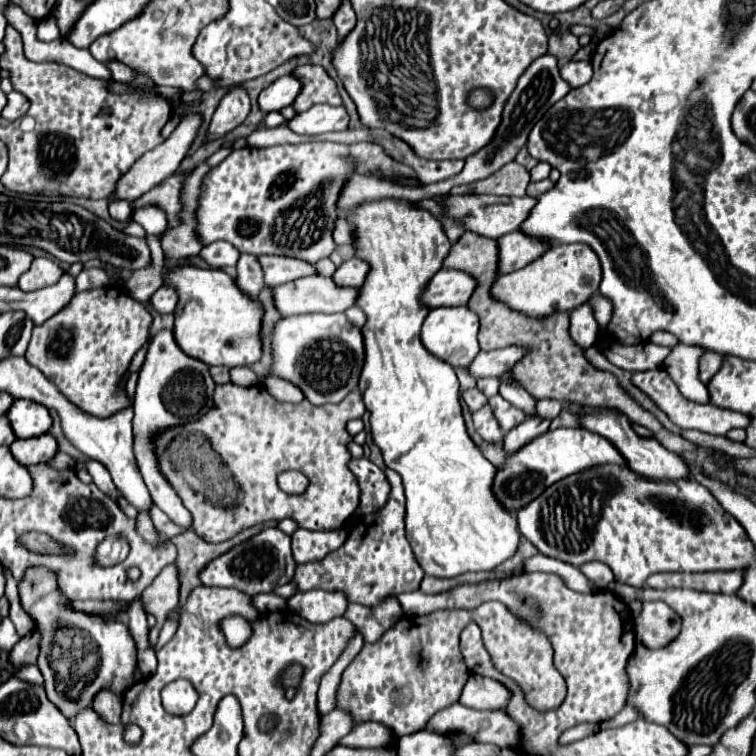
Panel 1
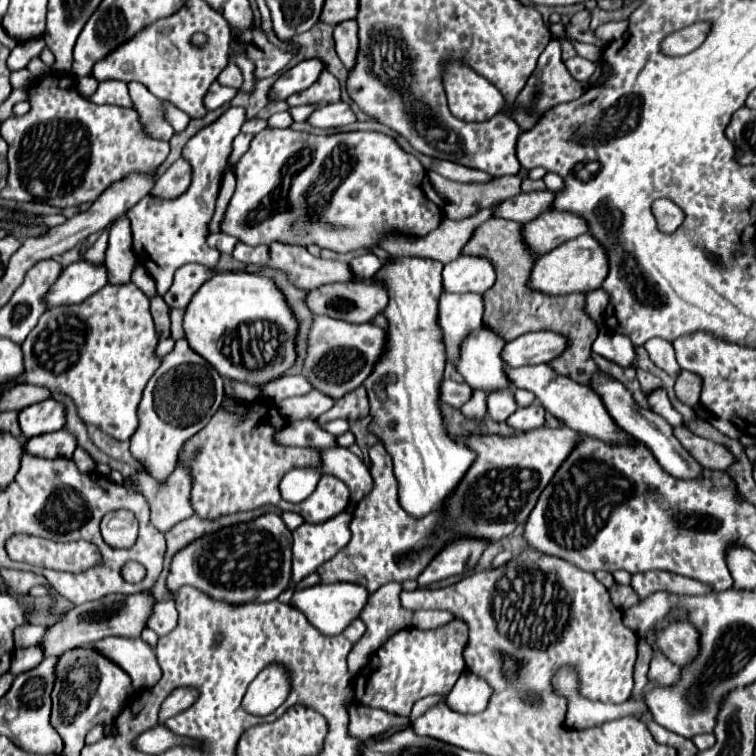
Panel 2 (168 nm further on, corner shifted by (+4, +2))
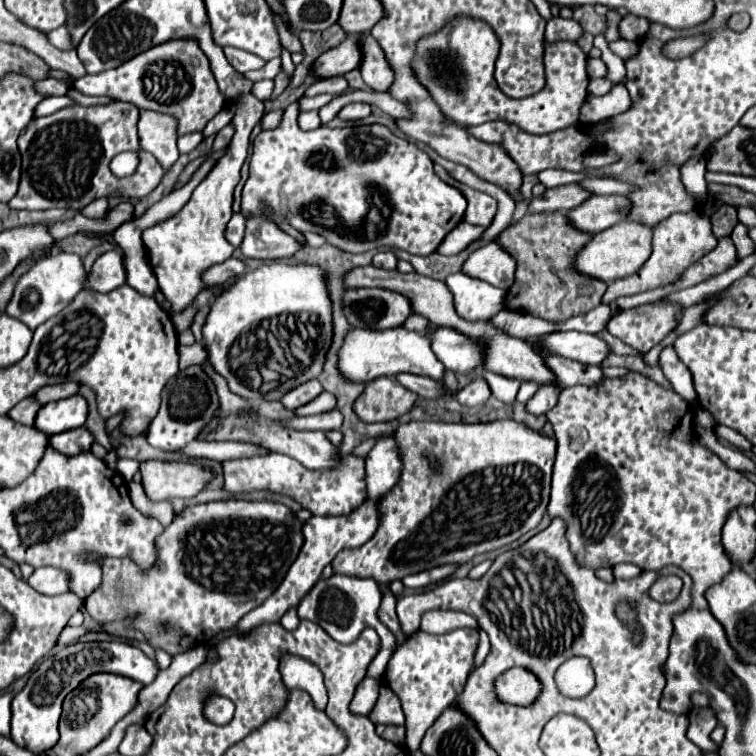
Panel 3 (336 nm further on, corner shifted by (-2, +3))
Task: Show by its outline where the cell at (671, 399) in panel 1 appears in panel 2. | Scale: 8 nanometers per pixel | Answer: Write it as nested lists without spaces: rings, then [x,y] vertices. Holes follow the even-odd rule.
[[[656,390],[656,392],[652,392],[652,394],[648,396],[648,402],[650,402],[650,406],[652,406],[654,412],[658,412],[662,418],[666,418],[668,424],[680,426],[680,424],[684,422],[682,416],[680,416],[680,414],[674,410],[674,406],[670,404],[666,390]]]

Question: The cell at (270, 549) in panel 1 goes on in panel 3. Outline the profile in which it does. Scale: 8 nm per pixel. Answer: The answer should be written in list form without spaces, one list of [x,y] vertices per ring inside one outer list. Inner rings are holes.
[[[230,499],[196,505],[186,509],[182,515],[176,515],[176,519],[164,529],[164,535],[158,539],[160,555],[156,559],[156,567],[150,571],[142,573],[130,559],[102,557],[98,563],[104,573],[102,587],[86,599],[86,607],[100,623],[138,615],[136,629],[146,633],[150,645],[162,647],[168,655],[174,655],[208,641],[220,629],[234,627],[248,611],[264,603],[284,581],[288,567],[300,551],[300,543],[304,543],[302,523],[282,503]],[[164,621],[170,621],[174,629],[164,629]]]

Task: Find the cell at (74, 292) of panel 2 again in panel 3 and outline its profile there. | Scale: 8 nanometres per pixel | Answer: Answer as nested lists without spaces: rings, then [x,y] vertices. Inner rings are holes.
[[[114,249],[102,253],[94,265],[92,271],[86,277],[84,289],[96,291],[96,293],[110,293],[112,289],[120,287],[126,281],[126,271],[122,265],[122,255],[118,255]]]

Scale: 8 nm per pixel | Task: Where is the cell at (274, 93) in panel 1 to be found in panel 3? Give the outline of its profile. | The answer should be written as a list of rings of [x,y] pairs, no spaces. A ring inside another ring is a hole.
[[[348,35],[346,41],[340,43],[340,47],[334,47],[334,49],[322,53],[314,61],[310,75],[316,79],[344,75],[344,73],[356,69],[360,59],[362,59],[362,53],[360,53],[360,45],[358,45],[358,35]]]

